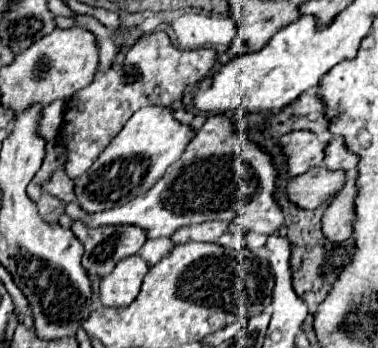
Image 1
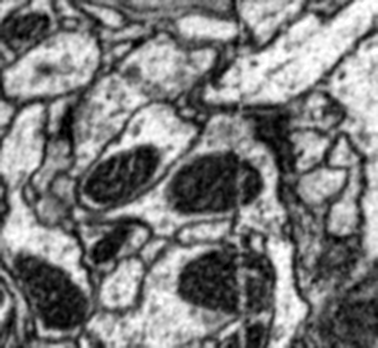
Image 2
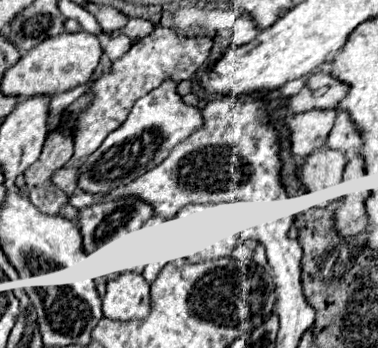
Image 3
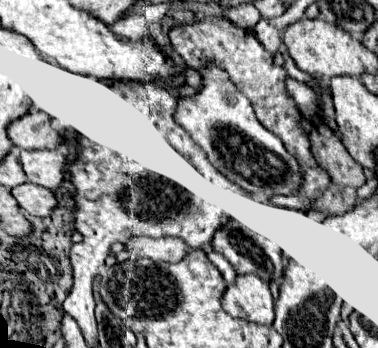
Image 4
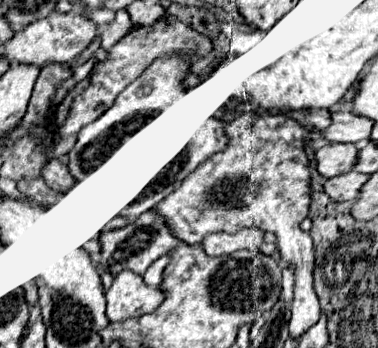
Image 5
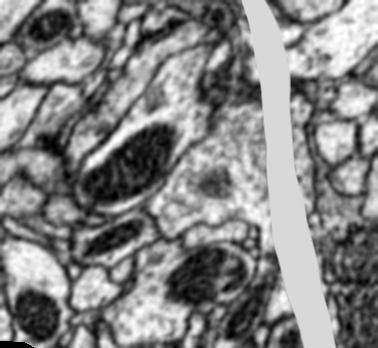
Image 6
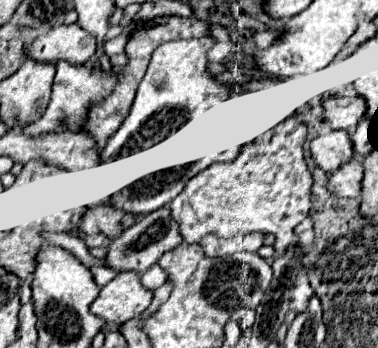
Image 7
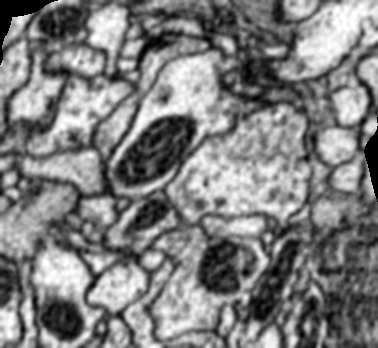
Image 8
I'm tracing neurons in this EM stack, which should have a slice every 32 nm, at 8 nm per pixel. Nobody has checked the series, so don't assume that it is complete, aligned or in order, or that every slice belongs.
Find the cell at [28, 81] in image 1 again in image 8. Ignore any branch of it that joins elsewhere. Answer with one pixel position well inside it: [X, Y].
[84, 61]

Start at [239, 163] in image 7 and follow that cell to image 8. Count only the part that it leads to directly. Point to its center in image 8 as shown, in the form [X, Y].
[262, 167]

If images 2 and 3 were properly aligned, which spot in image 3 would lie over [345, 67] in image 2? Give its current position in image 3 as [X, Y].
[349, 49]

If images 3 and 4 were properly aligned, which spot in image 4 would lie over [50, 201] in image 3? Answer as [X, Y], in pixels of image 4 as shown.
[338, 201]

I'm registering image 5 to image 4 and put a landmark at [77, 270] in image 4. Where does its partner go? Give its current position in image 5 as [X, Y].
[305, 269]

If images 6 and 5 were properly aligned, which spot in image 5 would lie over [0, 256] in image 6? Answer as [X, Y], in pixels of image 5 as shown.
[8, 226]

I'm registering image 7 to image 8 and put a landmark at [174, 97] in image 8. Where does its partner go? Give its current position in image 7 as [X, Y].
[170, 82]

